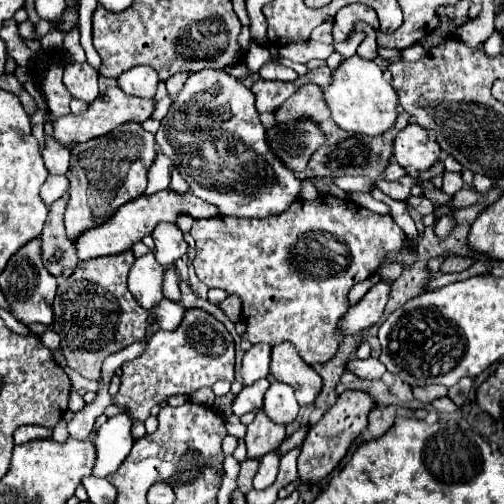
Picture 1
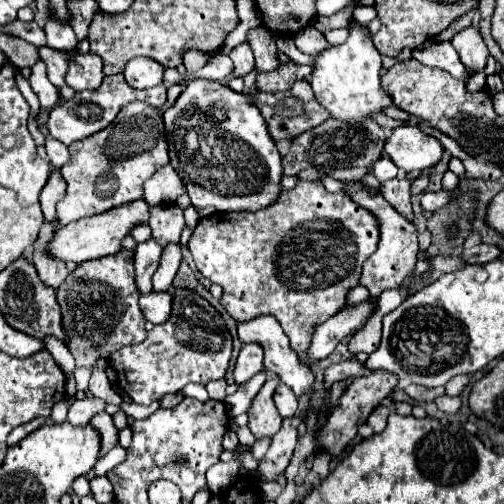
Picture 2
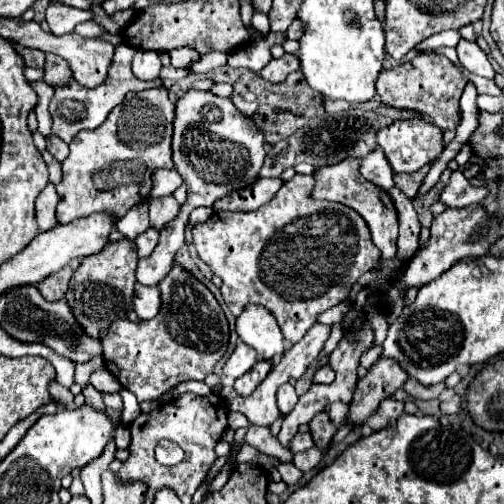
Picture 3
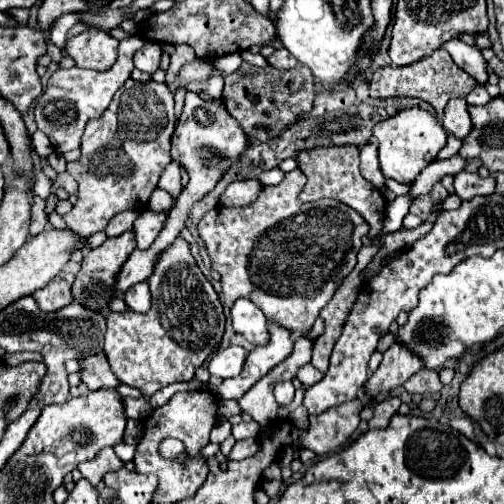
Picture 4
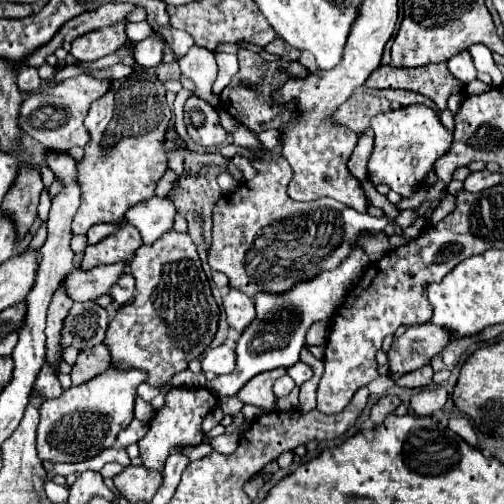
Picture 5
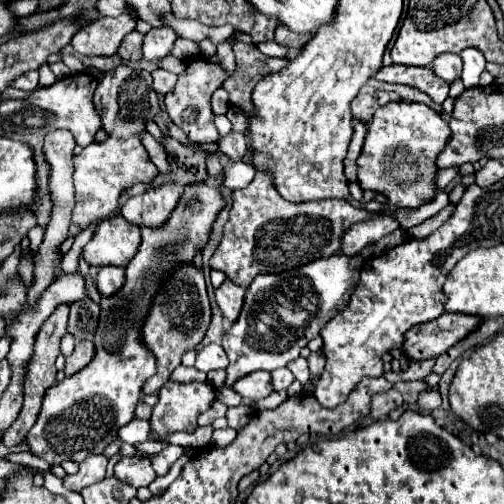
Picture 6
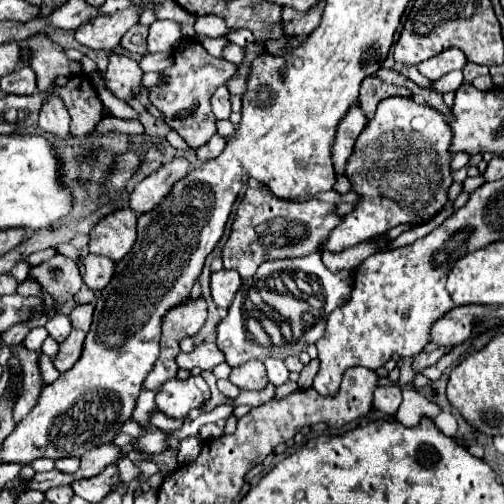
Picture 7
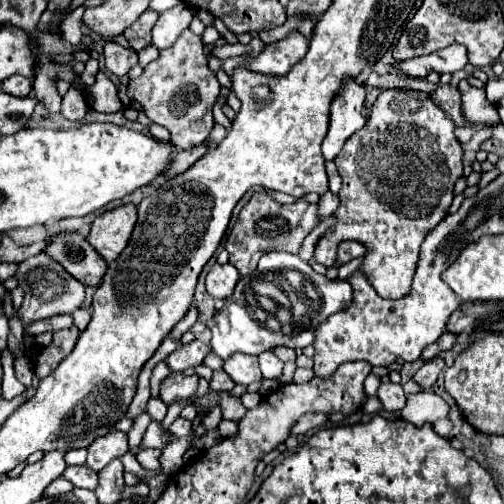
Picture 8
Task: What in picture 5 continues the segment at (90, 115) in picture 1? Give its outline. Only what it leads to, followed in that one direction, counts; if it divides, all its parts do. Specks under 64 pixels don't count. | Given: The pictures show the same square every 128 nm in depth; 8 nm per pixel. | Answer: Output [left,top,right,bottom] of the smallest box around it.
[18,76,108,150]

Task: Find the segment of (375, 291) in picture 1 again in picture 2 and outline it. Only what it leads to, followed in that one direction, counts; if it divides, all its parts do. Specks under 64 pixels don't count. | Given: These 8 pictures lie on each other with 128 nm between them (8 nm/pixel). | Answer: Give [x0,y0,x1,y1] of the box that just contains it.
[302,302,372,366]

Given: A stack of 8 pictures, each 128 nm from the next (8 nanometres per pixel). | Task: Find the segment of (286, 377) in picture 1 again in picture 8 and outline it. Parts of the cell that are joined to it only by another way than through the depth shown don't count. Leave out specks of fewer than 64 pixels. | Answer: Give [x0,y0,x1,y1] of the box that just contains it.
[206,264,240,300]

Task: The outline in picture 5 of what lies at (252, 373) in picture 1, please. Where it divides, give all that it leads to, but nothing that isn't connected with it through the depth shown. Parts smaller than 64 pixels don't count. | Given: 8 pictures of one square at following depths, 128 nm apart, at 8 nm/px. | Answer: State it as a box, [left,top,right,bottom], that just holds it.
[202,346,236,374]

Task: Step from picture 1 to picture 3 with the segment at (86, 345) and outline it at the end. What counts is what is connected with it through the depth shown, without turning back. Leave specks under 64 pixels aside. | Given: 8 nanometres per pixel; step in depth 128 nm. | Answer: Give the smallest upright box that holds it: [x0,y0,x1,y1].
[66,238,138,414]

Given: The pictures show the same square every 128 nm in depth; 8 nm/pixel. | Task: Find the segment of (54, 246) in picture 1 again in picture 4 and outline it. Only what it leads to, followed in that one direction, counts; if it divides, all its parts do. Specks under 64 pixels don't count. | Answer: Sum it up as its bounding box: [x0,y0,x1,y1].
[34,272,74,312]

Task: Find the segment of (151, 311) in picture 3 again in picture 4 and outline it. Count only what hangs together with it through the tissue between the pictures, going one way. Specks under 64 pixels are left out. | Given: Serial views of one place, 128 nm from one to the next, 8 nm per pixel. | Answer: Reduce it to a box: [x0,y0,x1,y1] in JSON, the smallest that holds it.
[124,282,150,312]

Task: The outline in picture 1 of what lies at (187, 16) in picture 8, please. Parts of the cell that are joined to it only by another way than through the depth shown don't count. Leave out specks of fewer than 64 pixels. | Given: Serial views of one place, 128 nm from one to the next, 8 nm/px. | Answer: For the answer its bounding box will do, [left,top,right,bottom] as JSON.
[118,66,160,96]

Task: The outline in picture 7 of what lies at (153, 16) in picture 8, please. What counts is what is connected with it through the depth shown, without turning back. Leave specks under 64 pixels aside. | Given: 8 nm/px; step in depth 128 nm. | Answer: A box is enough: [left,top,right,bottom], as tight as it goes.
[120,24,148,56]

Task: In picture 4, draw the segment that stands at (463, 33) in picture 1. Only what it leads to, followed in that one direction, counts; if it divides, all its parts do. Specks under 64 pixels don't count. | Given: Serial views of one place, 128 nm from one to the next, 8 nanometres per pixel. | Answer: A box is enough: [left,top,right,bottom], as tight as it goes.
[444,40,488,84]

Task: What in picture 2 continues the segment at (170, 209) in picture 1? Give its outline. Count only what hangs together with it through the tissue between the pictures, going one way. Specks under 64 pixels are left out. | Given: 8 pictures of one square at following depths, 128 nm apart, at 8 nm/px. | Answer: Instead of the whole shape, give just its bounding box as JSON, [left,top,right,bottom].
[46,200,148,262]

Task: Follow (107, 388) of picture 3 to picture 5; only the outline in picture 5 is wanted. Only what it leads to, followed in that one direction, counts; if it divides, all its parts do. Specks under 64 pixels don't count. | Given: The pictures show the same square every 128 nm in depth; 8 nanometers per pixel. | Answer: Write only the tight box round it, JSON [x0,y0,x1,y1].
[70,344,112,384]

